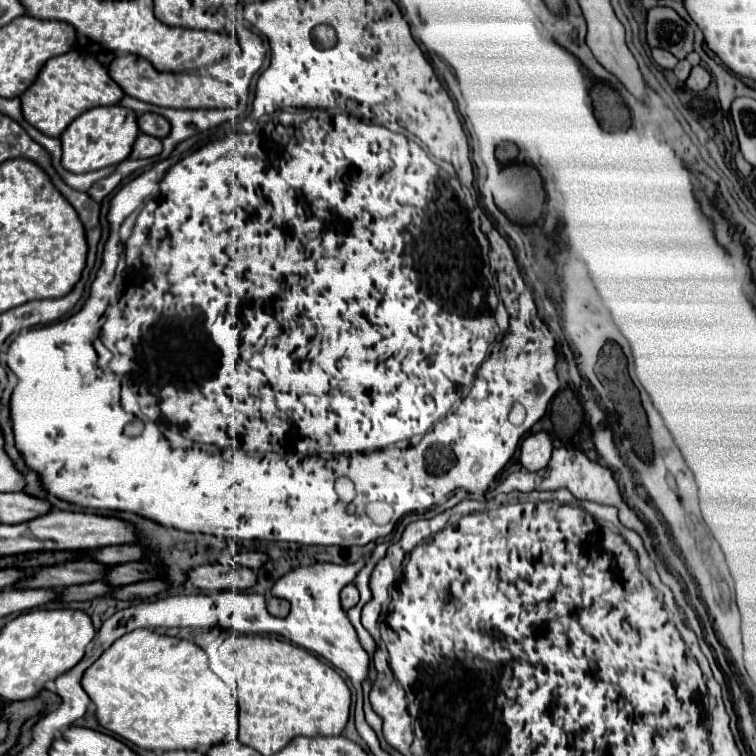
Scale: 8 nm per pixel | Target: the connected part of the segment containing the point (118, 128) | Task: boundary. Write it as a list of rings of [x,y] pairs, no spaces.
[[[120,105],[88,109],[80,117],[76,117],[60,137],[62,167],[70,173],[88,173],[116,165],[130,155],[136,135],[138,135],[138,123],[134,111],[124,109]]]

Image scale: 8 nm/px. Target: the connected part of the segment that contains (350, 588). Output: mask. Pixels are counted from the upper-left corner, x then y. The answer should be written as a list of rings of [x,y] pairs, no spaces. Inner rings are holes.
[[[350,583],[350,585],[346,585],[344,589],[342,589],[342,593],[340,593],[340,599],[342,599],[342,607],[348,611],[350,607],[354,607],[356,603],[358,603],[358,589],[356,589],[356,585],[354,583]]]

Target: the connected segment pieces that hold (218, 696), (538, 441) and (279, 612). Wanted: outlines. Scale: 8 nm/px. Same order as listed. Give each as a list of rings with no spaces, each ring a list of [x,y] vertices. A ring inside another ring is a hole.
[[[136,629],[128,635],[122,635],[118,641],[114,641],[114,645],[110,645],[110,649],[100,655],[96,663],[86,669],[82,677],[82,689],[86,689],[88,697],[96,705],[98,723],[104,729],[120,735],[122,739],[150,751],[198,749],[200,745],[212,747],[216,743],[239,741],[240,709],[234,687],[230,685],[230,681],[228,685],[224,685],[212,673],[212,661],[216,657],[216,651],[222,641],[232,633],[236,632],[221,633],[212,645],[205,648],[178,637],[158,635],[150,629]]]
[[[548,433],[528,435],[520,445],[520,463],[528,471],[540,471],[548,465],[552,455],[552,441]]]
[[[268,597],[266,599],[266,609],[272,617],[286,617],[288,609],[290,609],[290,603],[284,601],[284,599],[278,599],[278,597]]]

